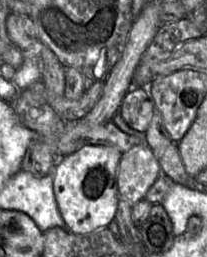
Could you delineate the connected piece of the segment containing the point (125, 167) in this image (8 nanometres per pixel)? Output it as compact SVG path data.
M137 145L122 154L117 182L120 196L131 206L143 200L160 175L156 153L147 145Z

